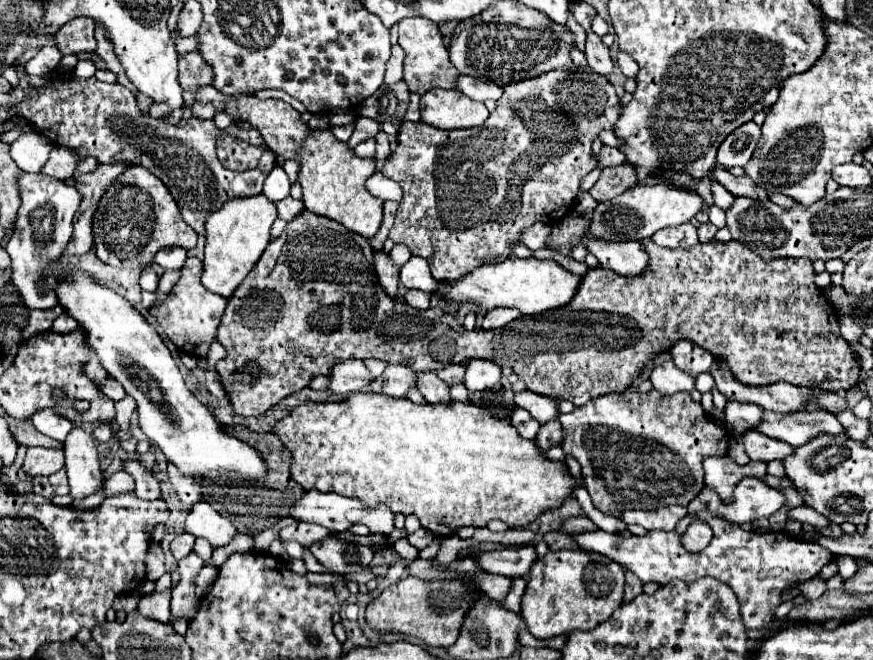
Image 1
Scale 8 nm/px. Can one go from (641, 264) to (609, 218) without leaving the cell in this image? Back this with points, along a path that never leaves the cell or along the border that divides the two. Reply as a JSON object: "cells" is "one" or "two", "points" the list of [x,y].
{"cells":"two","points":[[585,237],[590,237],[594,240],[608,242],[625,242],[634,240],[641,242]]}

